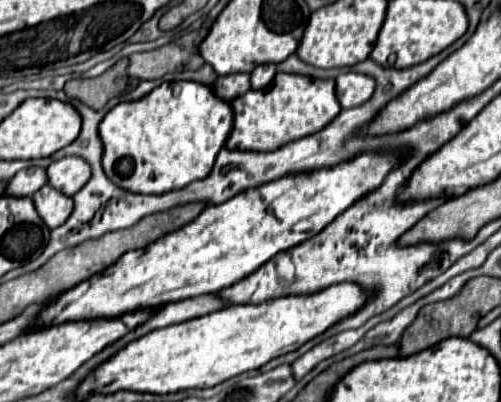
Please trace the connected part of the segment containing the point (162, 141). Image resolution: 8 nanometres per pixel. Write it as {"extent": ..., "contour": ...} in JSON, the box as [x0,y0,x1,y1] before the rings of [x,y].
{"extent":[98,81,232,193],"contour":[[[172,81],[154,87],[136,101],[118,103],[98,125],[102,167],[108,179],[130,193],[174,191],[212,171],[218,151],[232,131],[232,107],[196,81]]]}

